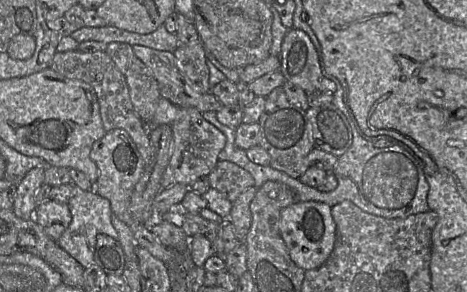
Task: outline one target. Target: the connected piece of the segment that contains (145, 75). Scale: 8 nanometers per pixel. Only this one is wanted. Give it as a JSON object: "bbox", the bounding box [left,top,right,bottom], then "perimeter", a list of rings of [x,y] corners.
{"bbox":[105,42,162,122],"perimeter":[[[112,42],[105,52],[125,76],[135,111],[144,122],[150,122],[162,98],[152,70],[135,55],[130,44]]]}

